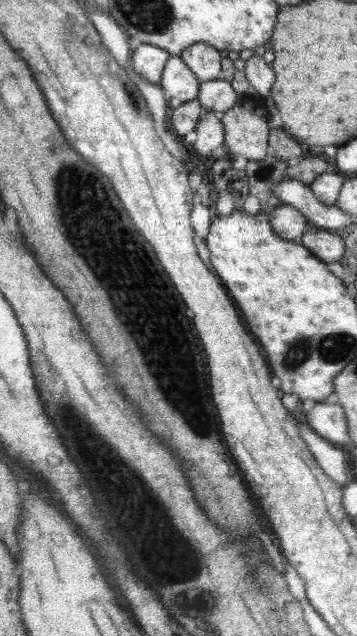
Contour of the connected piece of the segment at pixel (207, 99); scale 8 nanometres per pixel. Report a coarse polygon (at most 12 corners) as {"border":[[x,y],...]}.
{"border":[[199,82],[196,100],[204,110],[227,111],[239,95],[229,82]]}

